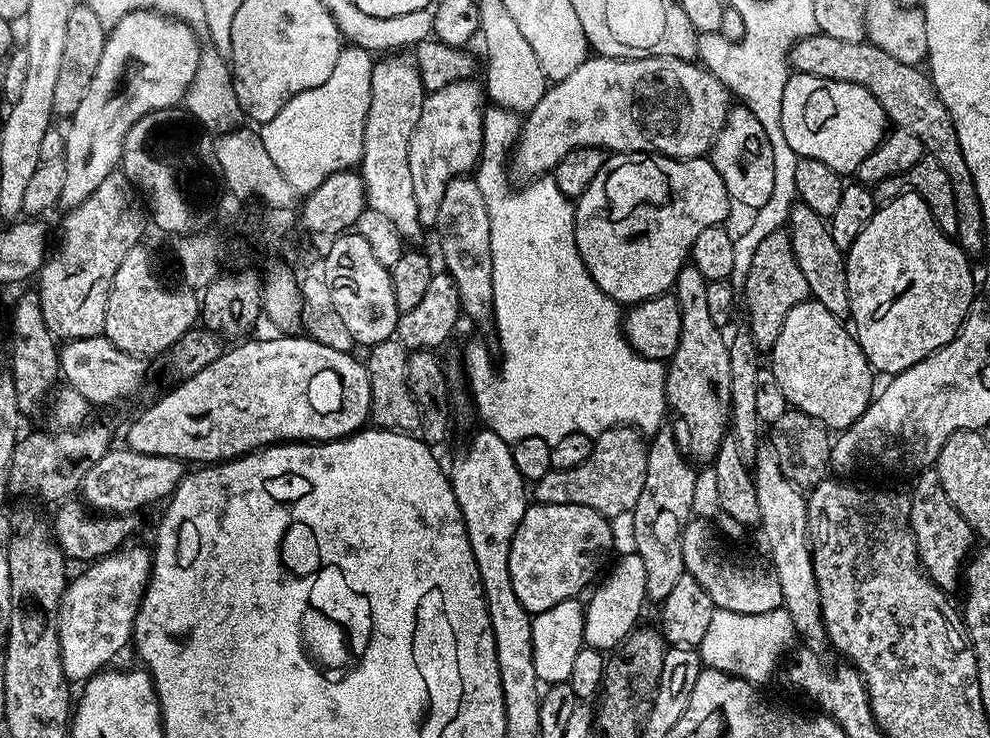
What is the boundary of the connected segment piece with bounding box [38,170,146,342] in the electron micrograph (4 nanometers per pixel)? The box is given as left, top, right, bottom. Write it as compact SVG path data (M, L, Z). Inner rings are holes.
M120 170L114 171L98 185L98 190L86 198L76 208L63 213L64 225L60 228L60 245L51 249L48 261L40 267L38 273L38 291L42 302L42 315L46 317L46 326L57 341L67 342L94 338L104 335L106 326L106 302L110 298L110 286L114 282L114 273L118 270L122 258L135 244L141 243L146 224L145 201L140 192Z

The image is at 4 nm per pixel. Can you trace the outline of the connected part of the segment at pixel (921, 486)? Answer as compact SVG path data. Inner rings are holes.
M924 470L917 476L920 477L916 485L910 488L910 526L920 567L944 593L952 594L955 588L957 591L961 587L962 569L974 548L974 533L966 518L962 518L962 514L954 510L950 498L946 498L946 490L942 490L942 478L938 478L936 471Z

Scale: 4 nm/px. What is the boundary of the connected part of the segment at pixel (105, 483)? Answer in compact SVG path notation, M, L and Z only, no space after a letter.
M127 446L110 450L86 474L82 489L82 500L89 509L100 514L136 514L147 504L167 501L186 475L185 461L158 454L138 454Z

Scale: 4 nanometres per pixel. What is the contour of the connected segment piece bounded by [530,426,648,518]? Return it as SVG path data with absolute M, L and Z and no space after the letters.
M631 426L601 432L593 439L590 458L586 458L582 466L547 472L531 485L530 492L535 503L590 506L590 510L609 518L630 512L638 502L638 494L642 494L642 486L646 482L648 450L645 441L640 439L641 433Z

